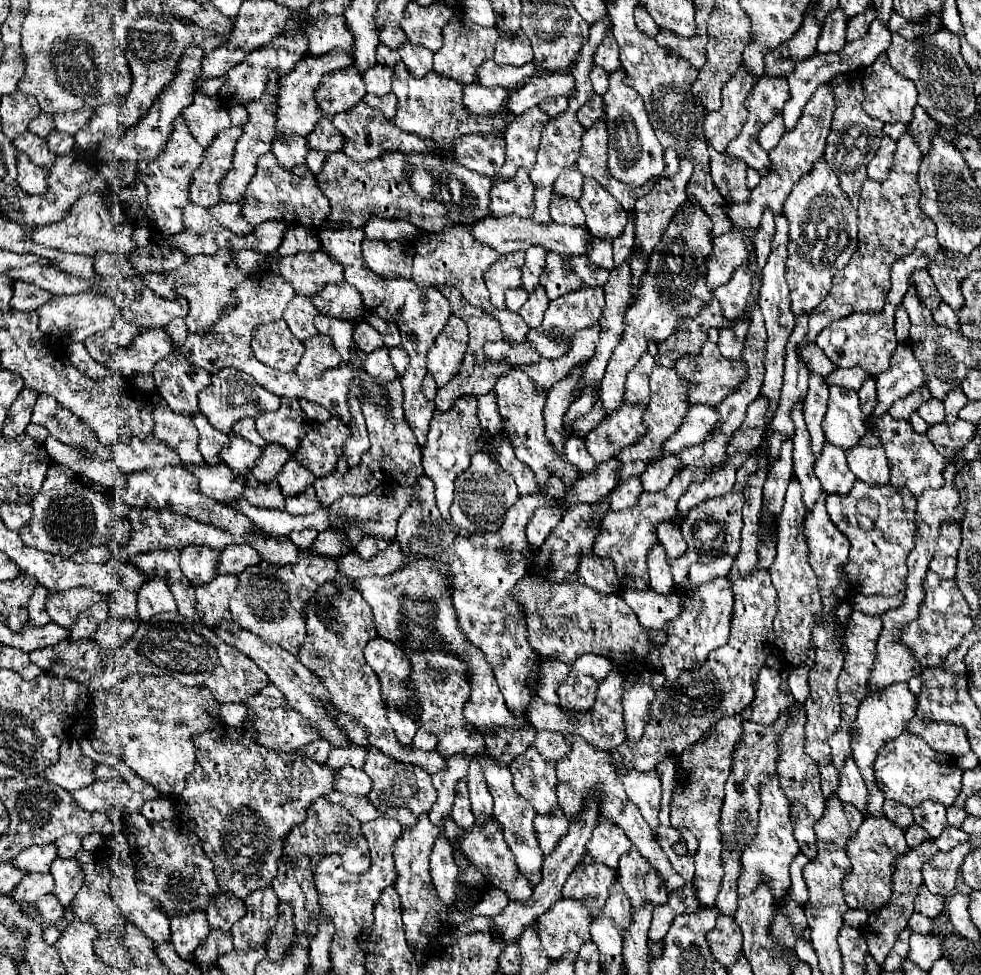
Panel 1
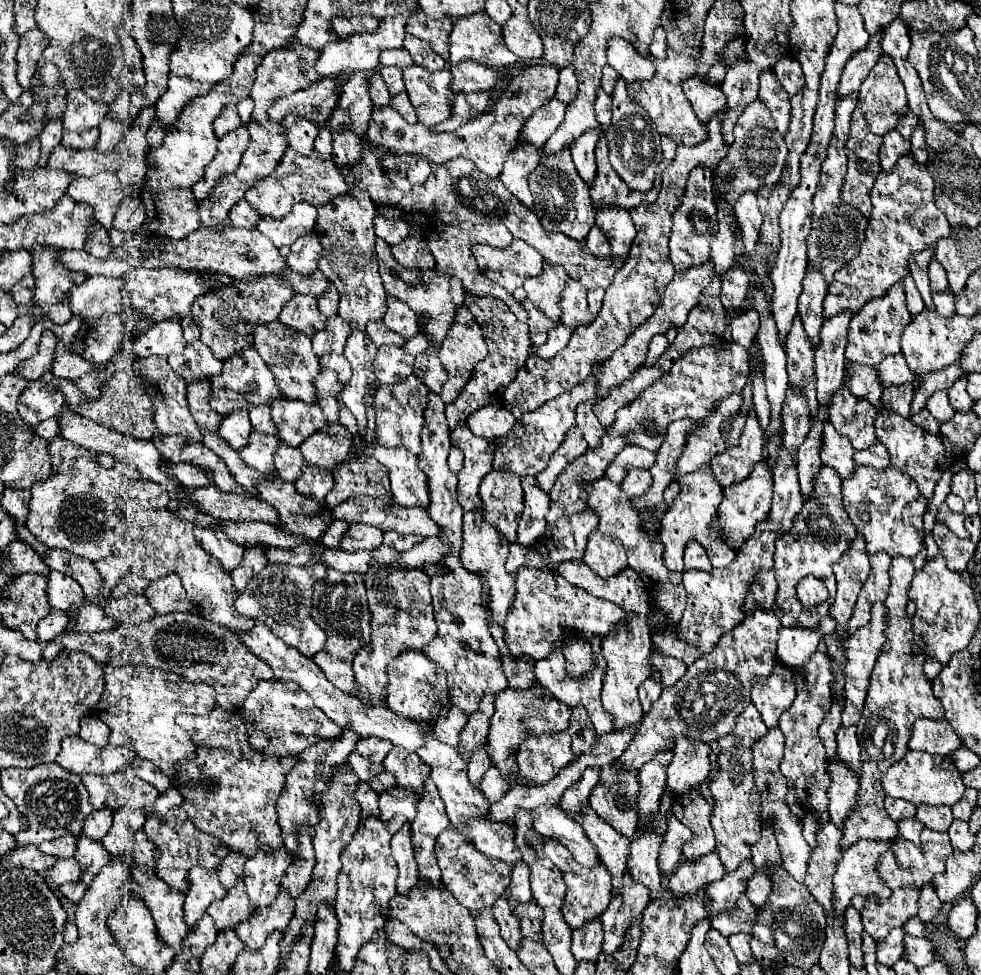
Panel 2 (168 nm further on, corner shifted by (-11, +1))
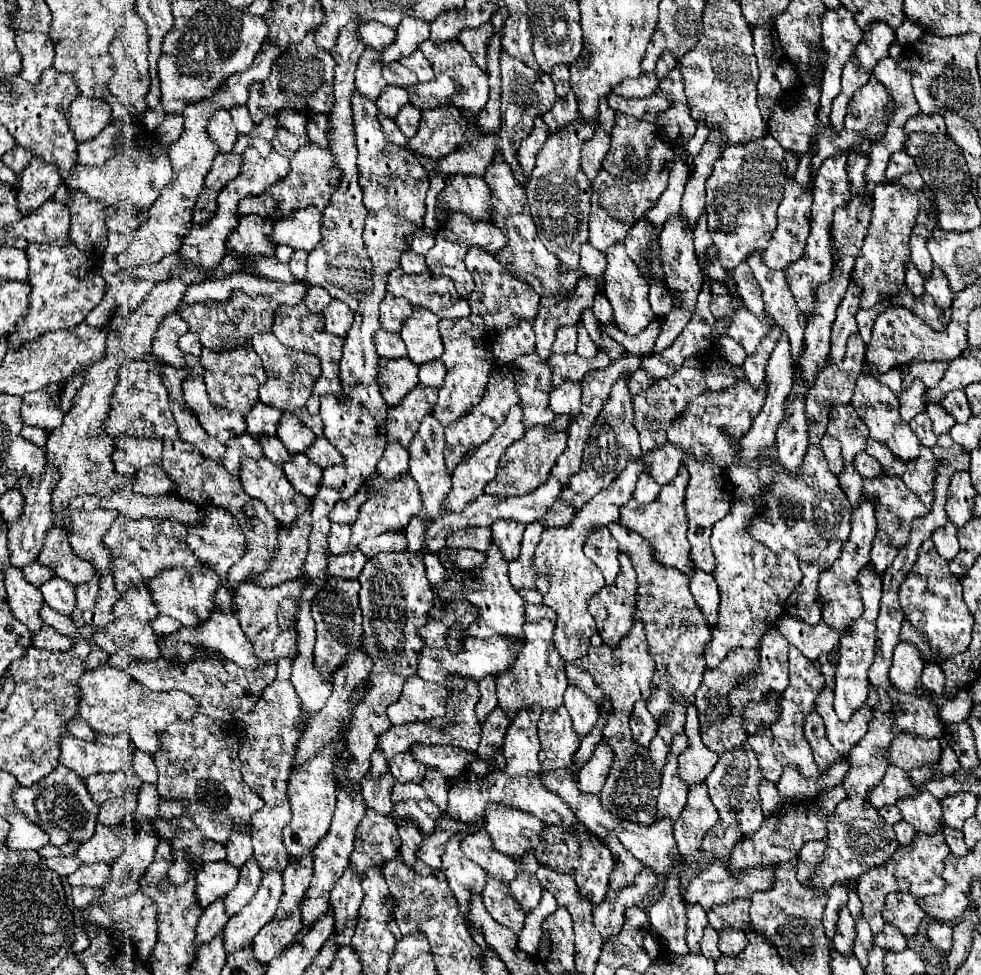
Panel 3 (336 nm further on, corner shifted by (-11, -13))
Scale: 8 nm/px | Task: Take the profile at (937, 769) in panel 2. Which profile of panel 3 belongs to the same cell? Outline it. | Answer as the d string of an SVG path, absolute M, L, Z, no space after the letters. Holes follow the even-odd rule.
M889 767L881 783L869 793L869 803L873 807L885 807L885 805L897 805L899 799L907 799L919 793L919 787L915 787L909 779L909 773L905 773L899 767Z

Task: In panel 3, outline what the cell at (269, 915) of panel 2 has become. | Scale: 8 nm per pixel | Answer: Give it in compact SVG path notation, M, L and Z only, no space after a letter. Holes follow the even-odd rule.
M303 855L297 863L293 863L293 859L289 861L289 867L283 871L283 897L275 919L285 919L299 905L301 895L305 895L305 887L309 887L313 869L311 861L313 855Z

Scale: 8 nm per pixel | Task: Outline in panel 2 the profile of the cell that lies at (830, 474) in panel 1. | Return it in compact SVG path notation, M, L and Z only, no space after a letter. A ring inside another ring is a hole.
M827 421L825 429L823 429L823 447L821 447L823 465L833 467L841 475L841 479L847 479L855 471L853 453L855 453L855 449L849 443L849 439L839 435L833 429L833 425Z

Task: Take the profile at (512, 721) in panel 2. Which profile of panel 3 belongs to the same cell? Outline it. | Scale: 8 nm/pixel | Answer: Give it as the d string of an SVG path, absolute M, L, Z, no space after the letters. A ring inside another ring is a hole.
M525 623L525 651L521 651L521 655L517 657L517 661L513 663L513 667L509 671L505 671L505 675L501 675L501 679L497 679L497 699L499 699L499 707L503 709L503 713L507 715L509 721L513 721L513 717L519 711L533 711L535 705L541 705L541 709L547 711L555 711L561 703L563 703L563 693L567 689L567 679L565 679L565 671L563 665L565 661L557 655L555 647L553 647L553 623Z

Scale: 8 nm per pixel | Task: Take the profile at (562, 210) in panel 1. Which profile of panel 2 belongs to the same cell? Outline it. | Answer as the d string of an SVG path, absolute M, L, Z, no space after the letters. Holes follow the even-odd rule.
M561 149L557 157L541 157L541 161L537 163L537 169L533 169L533 173L529 175L529 191L533 193L533 199L535 199L533 211L537 213L545 229L565 233L575 241L583 241L589 229L595 225L595 209L591 205L589 185L581 181L569 149Z

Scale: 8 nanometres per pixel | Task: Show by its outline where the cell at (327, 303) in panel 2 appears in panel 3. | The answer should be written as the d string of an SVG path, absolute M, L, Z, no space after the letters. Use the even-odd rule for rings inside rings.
M309 287L309 295L305 297L305 305L309 307L309 311L321 315L323 309L331 303L333 303L333 297L327 291L321 291L321 287Z

